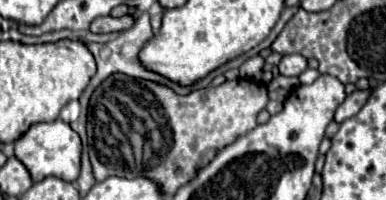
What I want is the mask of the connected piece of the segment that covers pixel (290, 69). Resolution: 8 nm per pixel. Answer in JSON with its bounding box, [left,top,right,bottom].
[278,55,308,75]

